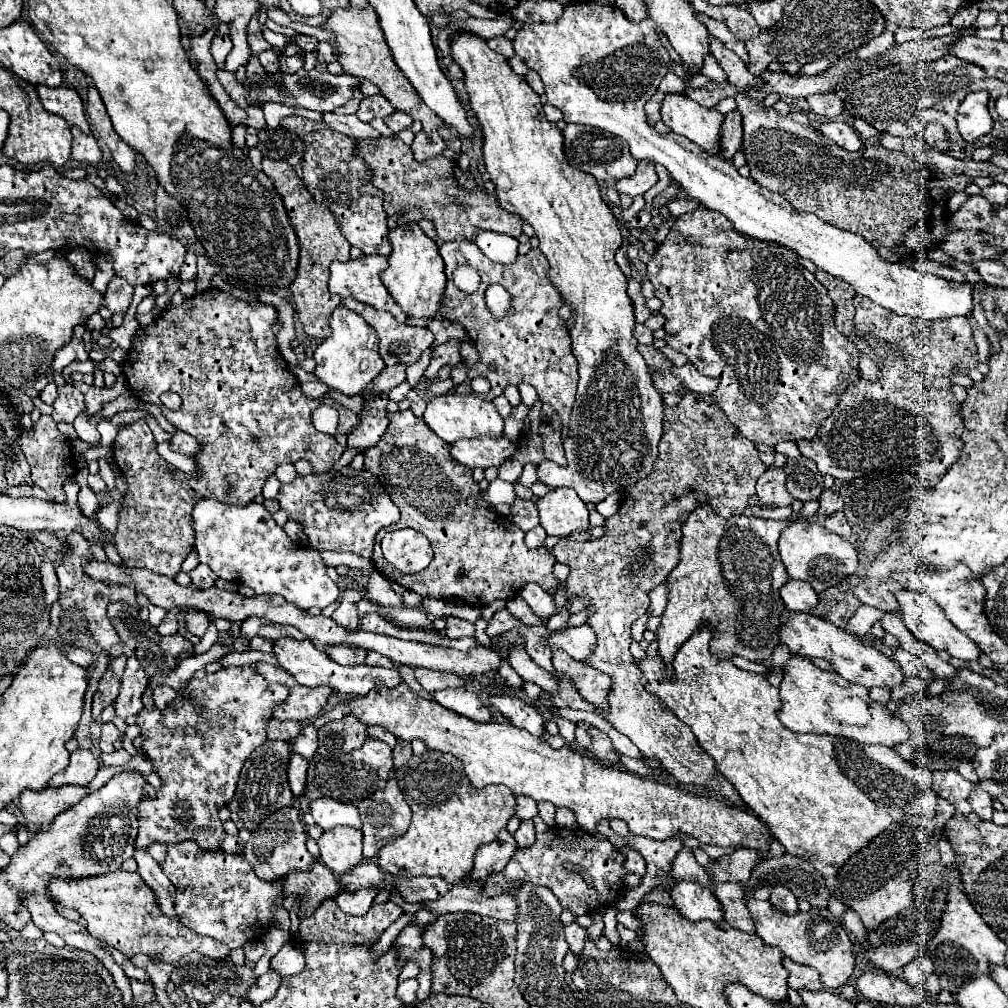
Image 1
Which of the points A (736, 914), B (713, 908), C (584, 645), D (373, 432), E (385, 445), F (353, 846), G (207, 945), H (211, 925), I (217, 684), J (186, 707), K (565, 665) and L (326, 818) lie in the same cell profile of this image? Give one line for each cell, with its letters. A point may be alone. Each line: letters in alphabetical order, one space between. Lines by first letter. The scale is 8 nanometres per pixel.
A
B
C
D
E
F
G
H
I J
K
L

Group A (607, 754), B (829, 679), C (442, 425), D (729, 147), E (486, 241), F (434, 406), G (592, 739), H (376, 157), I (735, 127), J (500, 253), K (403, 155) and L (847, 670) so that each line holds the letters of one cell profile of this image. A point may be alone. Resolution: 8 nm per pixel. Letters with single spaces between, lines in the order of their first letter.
A G
B
C F
D I
E J
H K
L

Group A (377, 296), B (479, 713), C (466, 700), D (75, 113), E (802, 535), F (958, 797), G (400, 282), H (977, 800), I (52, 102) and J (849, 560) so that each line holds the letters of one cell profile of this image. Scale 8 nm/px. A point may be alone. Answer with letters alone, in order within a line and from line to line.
A
B C
D I
E J
F
G
H

